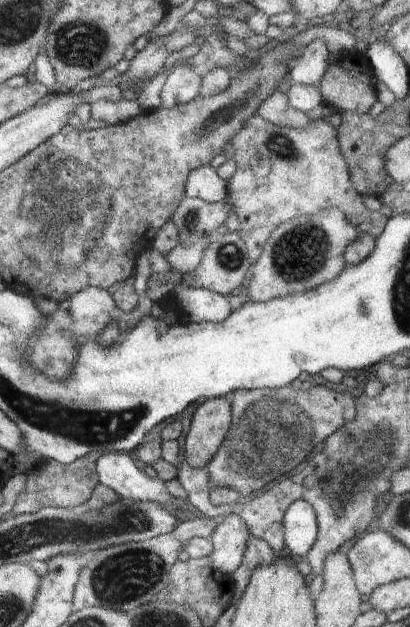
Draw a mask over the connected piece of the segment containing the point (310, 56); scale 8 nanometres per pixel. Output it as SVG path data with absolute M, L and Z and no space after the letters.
M323 38L312 40L299 55L295 67L288 71L291 83L319 87L321 78L325 75L327 65L327 43Z

